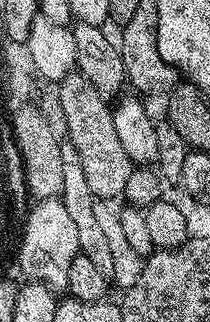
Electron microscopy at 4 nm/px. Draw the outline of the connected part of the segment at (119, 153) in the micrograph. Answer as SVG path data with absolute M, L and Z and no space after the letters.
M76 69L70 71L57 85L59 91L59 111L63 114L63 123L67 126L67 135L70 146L79 154L79 164L85 169L85 177L89 181L89 189L93 189L96 200L115 201L122 196L125 184L129 182L129 173L133 166L129 153L121 146L117 137L117 128L113 126L113 107L110 102L97 89L93 89L93 81L85 77L83 72Z

